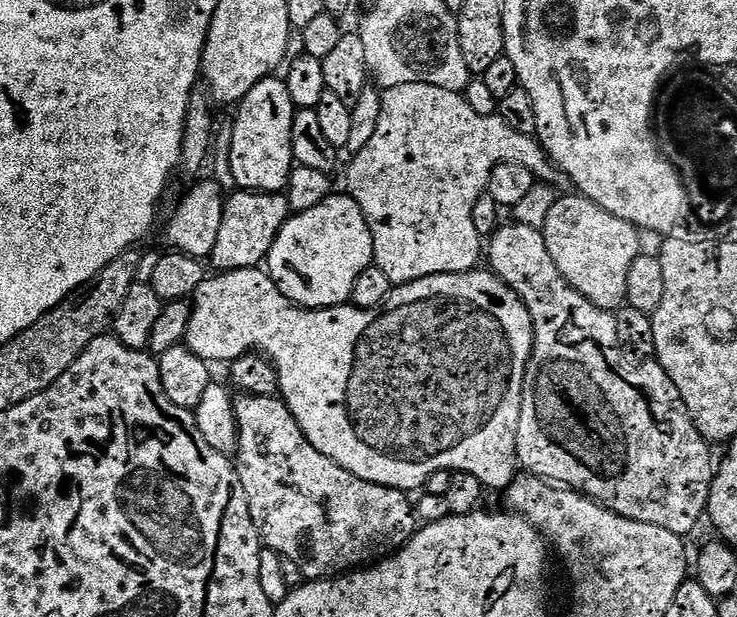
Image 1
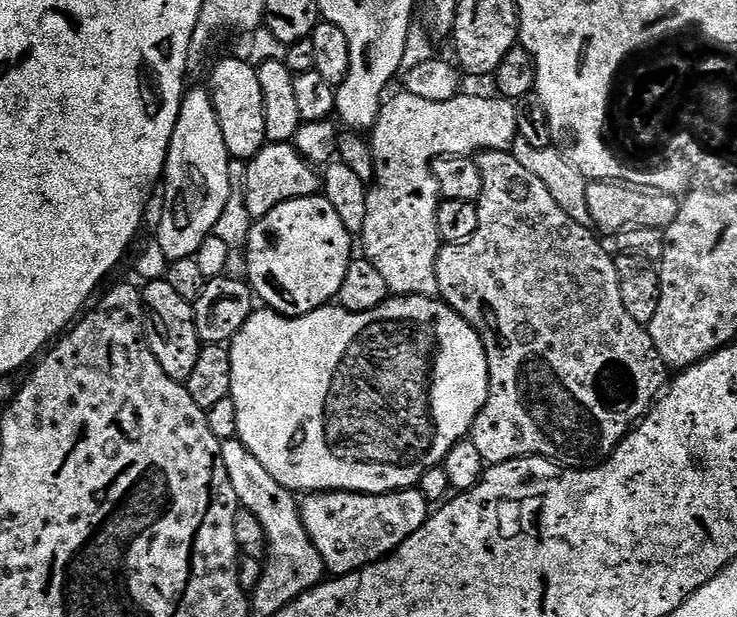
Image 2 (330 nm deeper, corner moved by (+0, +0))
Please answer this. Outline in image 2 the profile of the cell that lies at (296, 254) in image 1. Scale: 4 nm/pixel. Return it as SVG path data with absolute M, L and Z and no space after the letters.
M323 194L303 196L282 206L274 206L270 214L255 221L250 230L248 247L248 273L246 279L257 297L265 300L267 307L281 316L305 316L314 310L331 305L340 295L342 278L346 278L348 264L354 258L353 233L342 226L342 218Z

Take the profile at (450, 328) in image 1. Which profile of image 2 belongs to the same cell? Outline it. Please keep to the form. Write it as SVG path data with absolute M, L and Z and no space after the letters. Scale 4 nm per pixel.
M393 295L369 312L348 312L339 306L325 306L305 316L281 316L271 310L254 310L232 343L227 345L230 354L231 398L237 411L239 440L270 470L274 482L293 494L314 492L369 492L377 496L383 492L400 492L403 488L415 488L426 470L443 465L446 454L457 442L471 433L474 418L482 410L488 397L488 359L482 338L439 298L431 296Z

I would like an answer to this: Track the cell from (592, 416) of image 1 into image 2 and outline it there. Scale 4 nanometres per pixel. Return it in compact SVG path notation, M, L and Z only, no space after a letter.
M511 151L481 152L475 157L475 161L478 170L482 170L482 194L475 203L478 210L478 230L474 230L474 238L466 242L444 244L436 263L439 299L450 305L459 316L466 318L466 322L470 322L470 326L482 338L488 359L488 397L478 418L474 418L470 438L474 446L478 446L484 463L488 466L521 460L527 456L541 456L543 460L552 460L562 468L595 468L611 456L633 425L648 415L648 409L669 383L670 369L658 354L647 327L630 318L626 305L622 302L622 290L613 253L608 253L600 245L601 237L589 225L574 222L574 218L570 218L570 214L566 214L566 210L562 210L562 206L554 202L546 185L534 174L530 174L530 170L526 170L526 166L522 166L522 162L518 162L518 158Z

